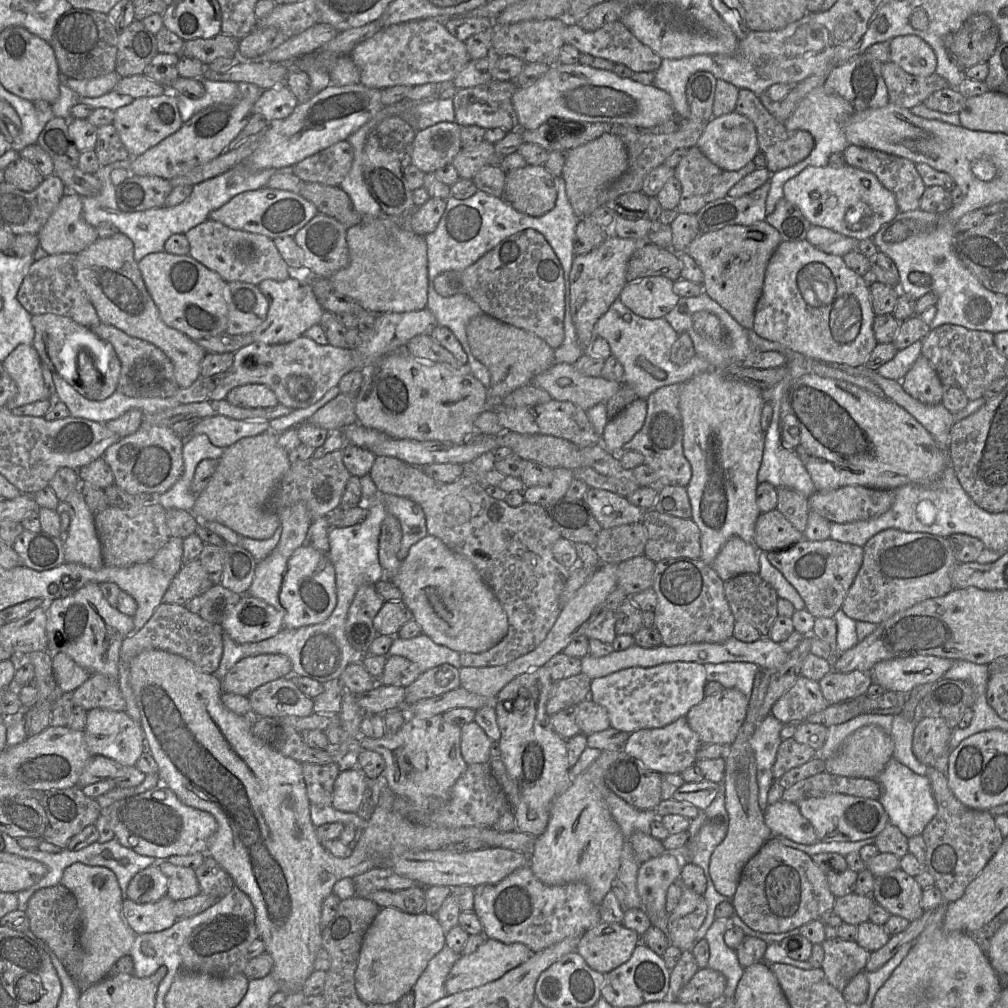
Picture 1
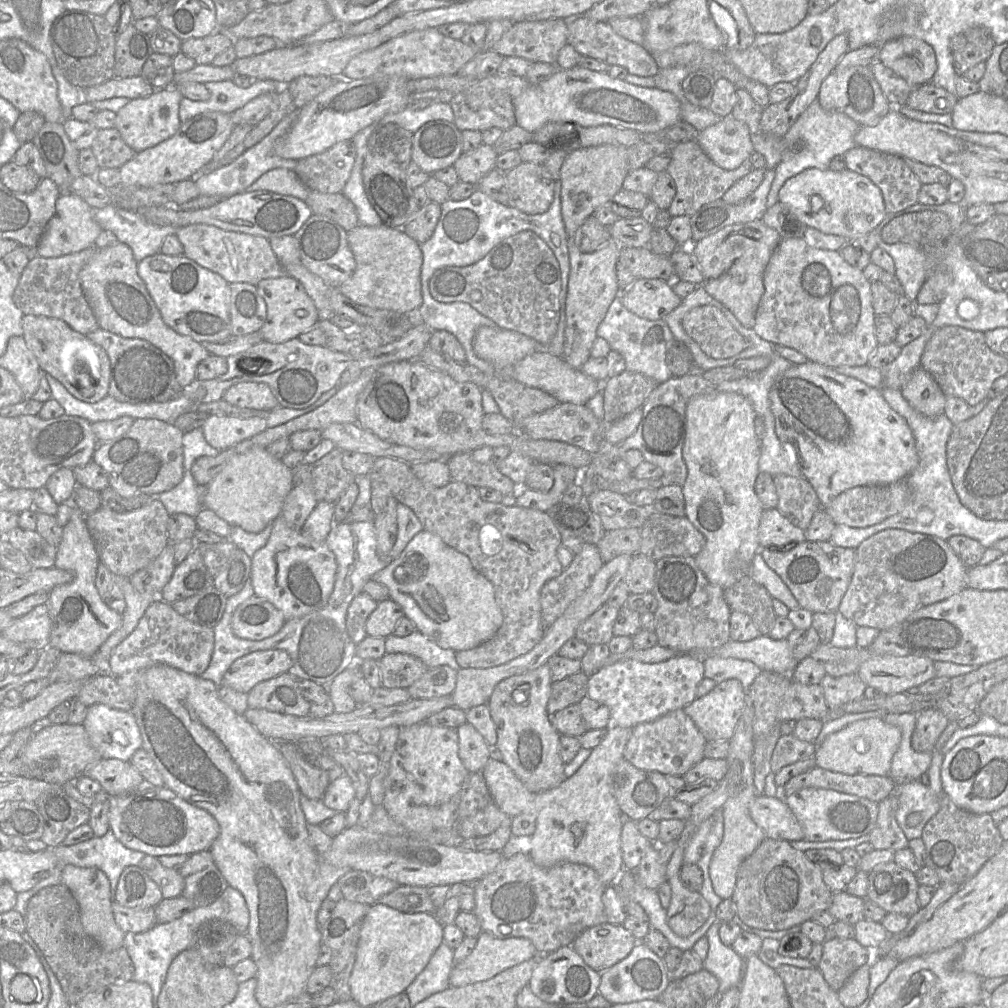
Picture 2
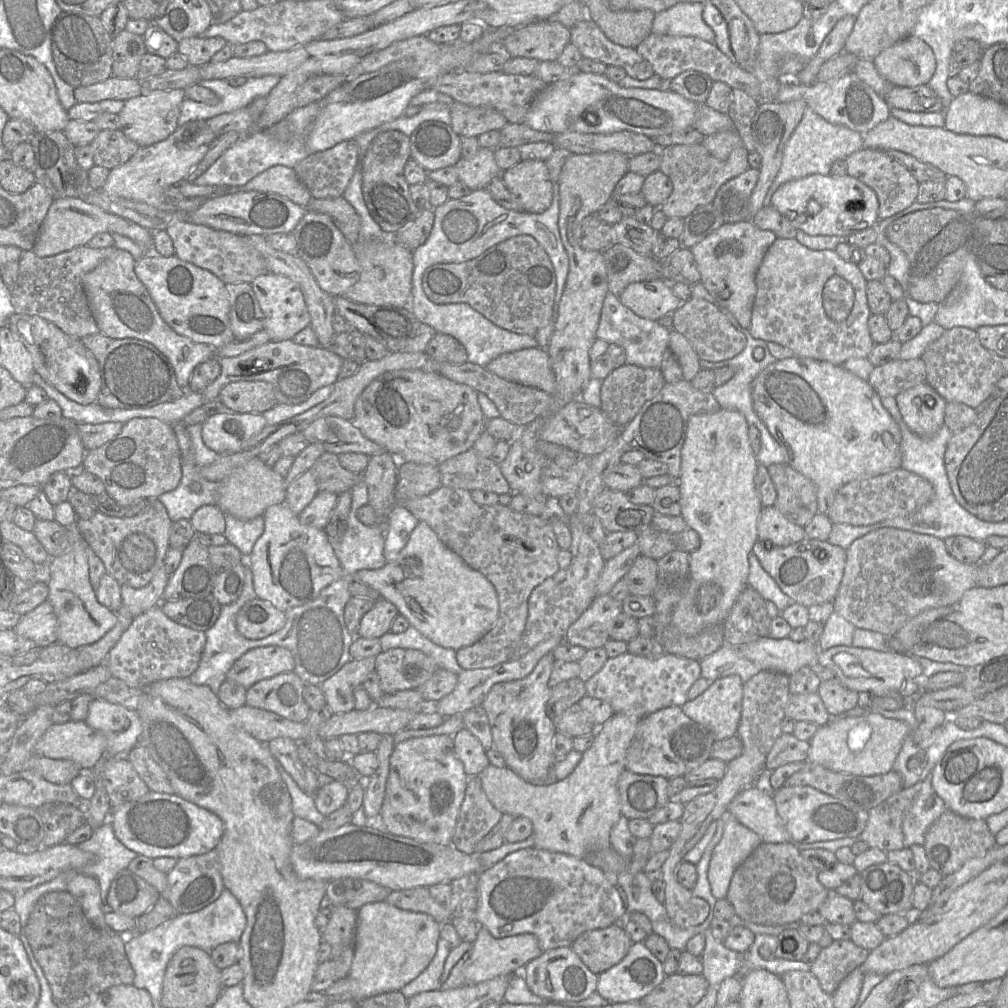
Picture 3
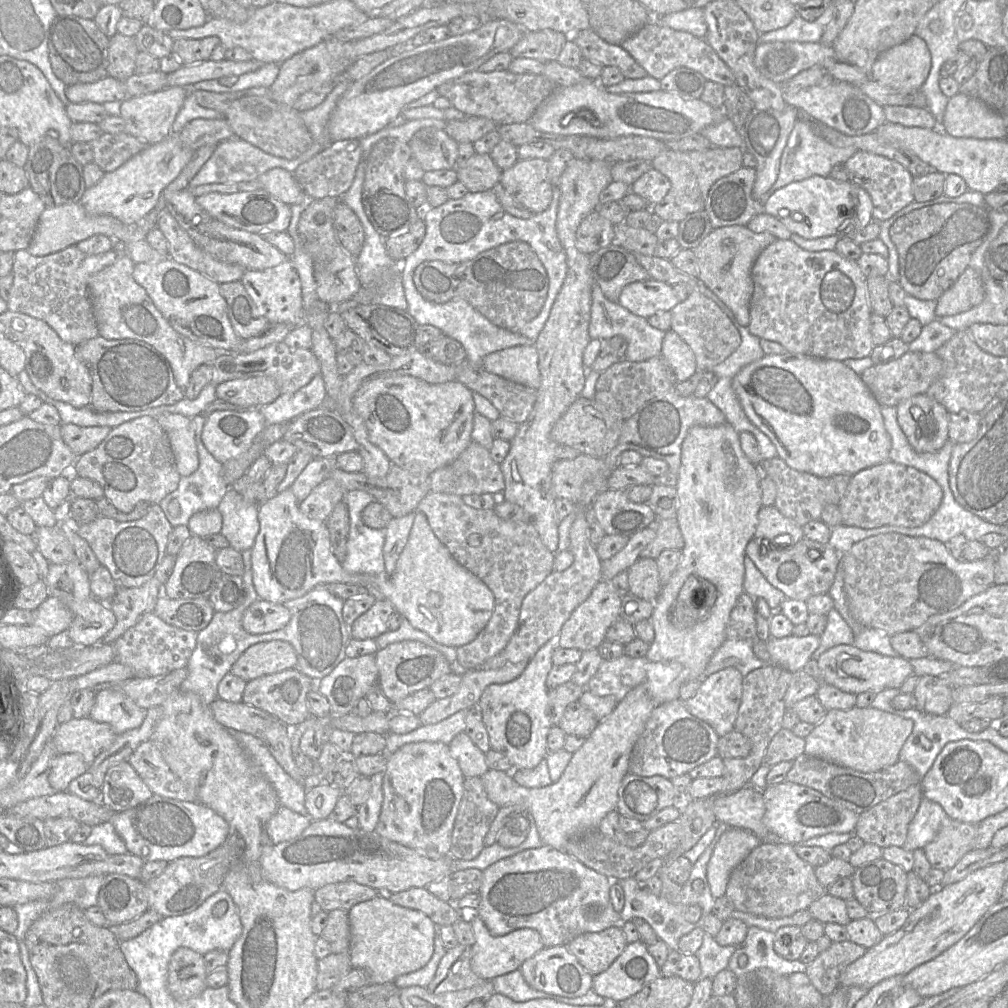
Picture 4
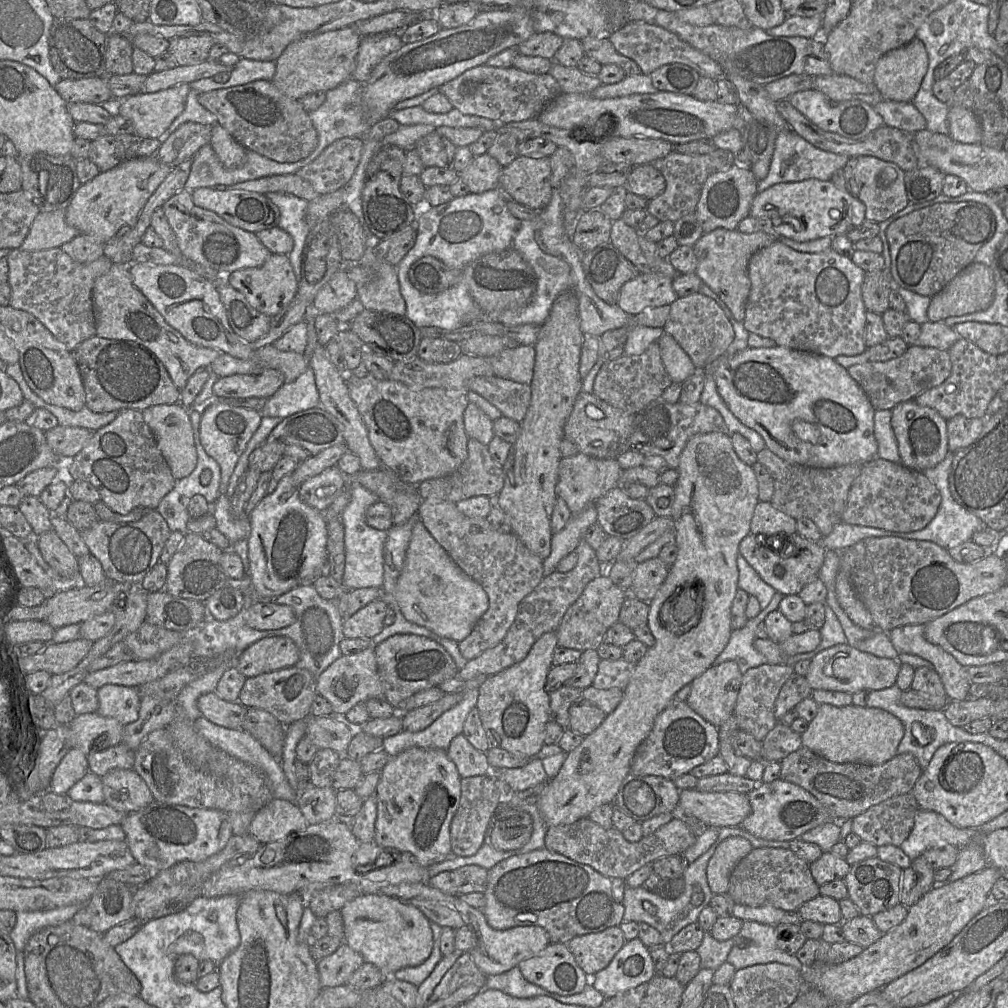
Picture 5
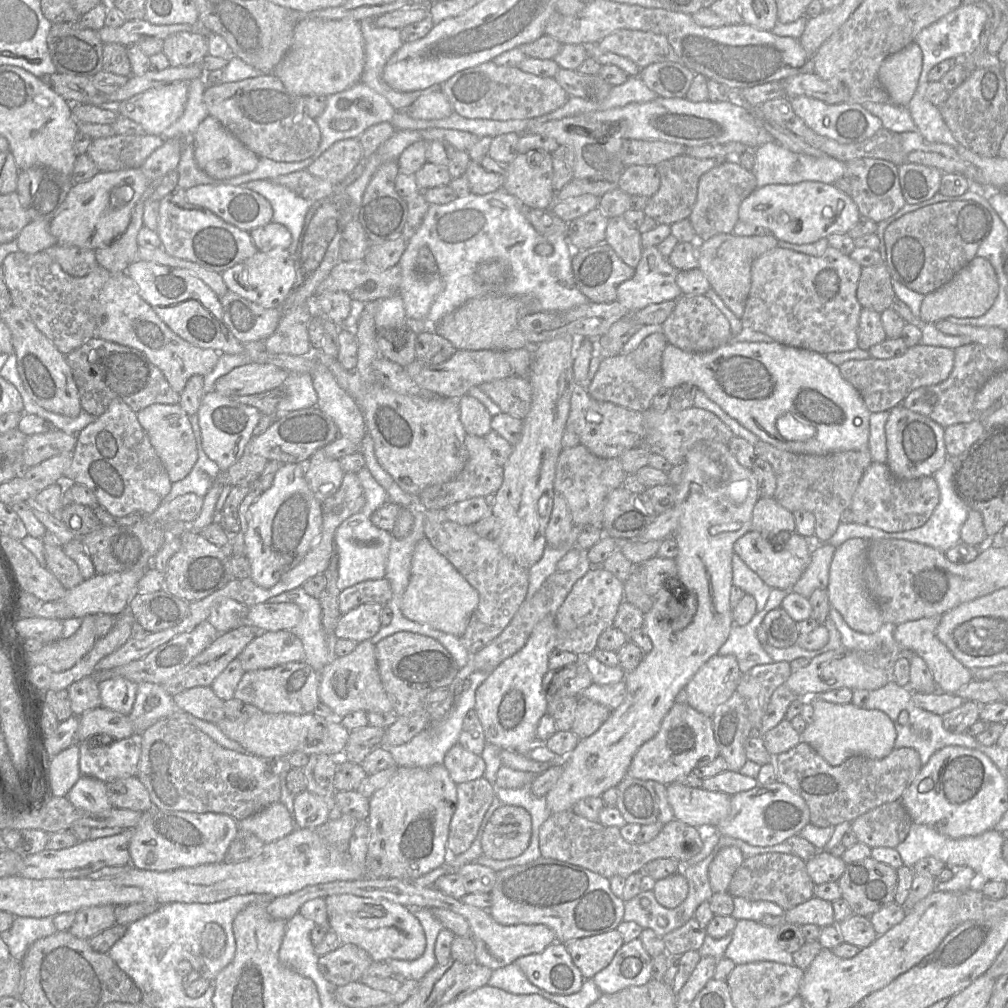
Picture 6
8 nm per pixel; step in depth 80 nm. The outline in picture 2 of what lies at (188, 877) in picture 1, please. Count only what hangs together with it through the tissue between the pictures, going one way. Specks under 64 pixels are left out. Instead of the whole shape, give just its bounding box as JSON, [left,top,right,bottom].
[138,854,185,898]

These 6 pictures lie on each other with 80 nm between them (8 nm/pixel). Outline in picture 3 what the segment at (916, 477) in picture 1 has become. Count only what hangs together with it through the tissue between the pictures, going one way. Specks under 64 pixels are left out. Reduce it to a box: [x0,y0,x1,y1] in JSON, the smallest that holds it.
[752,356,902,516]

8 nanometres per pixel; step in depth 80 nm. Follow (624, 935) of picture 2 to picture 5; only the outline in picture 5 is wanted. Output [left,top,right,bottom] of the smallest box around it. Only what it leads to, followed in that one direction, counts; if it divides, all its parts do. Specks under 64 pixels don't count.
[567,926,626,976]

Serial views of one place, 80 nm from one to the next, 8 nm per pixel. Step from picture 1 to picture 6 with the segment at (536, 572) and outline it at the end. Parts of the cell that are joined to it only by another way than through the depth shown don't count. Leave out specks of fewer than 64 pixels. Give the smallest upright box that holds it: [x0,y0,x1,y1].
[423,509,529,654]

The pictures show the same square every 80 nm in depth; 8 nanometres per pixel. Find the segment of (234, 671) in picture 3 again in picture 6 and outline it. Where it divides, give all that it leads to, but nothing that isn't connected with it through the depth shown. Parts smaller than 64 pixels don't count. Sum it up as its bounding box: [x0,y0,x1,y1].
[237,630,303,671]

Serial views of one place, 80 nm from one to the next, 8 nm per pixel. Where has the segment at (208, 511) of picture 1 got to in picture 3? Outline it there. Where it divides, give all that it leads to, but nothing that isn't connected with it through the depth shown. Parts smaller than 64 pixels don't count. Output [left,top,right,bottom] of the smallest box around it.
[216,457,287,520]

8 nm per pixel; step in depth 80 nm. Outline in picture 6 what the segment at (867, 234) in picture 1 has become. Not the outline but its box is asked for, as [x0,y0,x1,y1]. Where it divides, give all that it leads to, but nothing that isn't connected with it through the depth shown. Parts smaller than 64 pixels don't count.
[739,181,860,245]

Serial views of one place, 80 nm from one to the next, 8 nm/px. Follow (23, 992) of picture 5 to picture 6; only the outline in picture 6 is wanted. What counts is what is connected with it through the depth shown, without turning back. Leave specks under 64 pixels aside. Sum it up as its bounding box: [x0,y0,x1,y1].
[1,916,56,963]

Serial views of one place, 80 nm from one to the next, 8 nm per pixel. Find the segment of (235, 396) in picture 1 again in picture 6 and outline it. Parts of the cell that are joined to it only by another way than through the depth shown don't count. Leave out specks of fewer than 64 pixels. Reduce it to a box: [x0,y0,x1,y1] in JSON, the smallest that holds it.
[214,362,289,396]

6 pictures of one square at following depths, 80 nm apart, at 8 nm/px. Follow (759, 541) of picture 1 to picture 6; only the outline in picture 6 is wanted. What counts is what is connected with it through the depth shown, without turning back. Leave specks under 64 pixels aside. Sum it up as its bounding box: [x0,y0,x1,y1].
[751,497,796,536]

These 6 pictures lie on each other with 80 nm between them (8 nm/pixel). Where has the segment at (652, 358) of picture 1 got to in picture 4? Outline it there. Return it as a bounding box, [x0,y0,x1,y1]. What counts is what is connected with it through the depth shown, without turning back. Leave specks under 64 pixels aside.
[588,283,665,362]

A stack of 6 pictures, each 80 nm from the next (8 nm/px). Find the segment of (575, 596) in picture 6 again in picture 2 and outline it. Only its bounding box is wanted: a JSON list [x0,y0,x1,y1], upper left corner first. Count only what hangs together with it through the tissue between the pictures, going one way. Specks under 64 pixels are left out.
[575,605,619,645]

